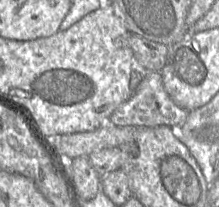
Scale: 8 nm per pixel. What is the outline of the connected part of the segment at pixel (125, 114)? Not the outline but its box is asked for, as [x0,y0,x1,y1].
[109,71,189,128]

